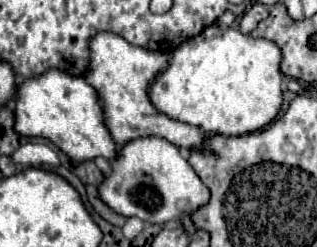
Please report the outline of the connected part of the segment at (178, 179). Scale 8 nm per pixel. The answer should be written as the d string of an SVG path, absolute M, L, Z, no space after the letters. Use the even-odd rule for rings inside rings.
M141 137L123 145L111 167L113 173L101 183L99 197L125 217L135 215L149 223L167 223L181 215L191 215L195 209L207 205L207 197L211 197L207 185L199 181L199 175L181 157L179 149L161 137Z

